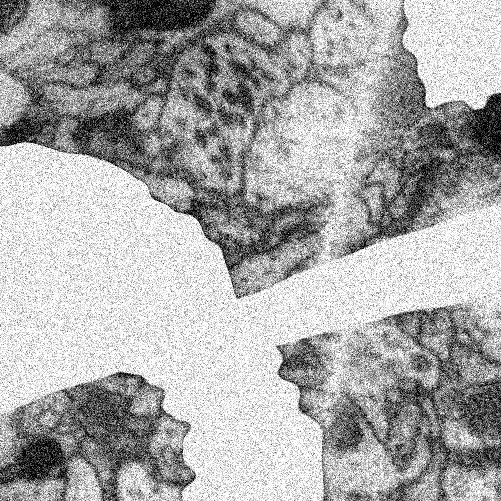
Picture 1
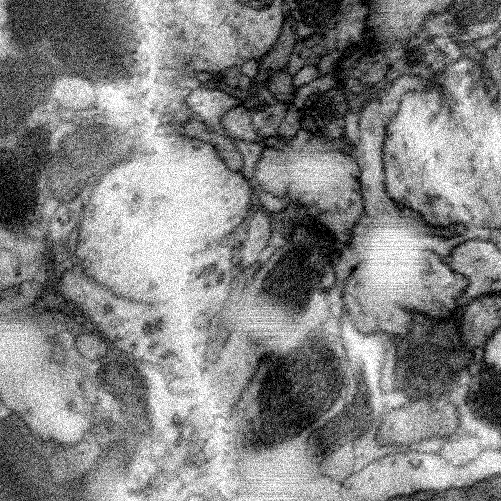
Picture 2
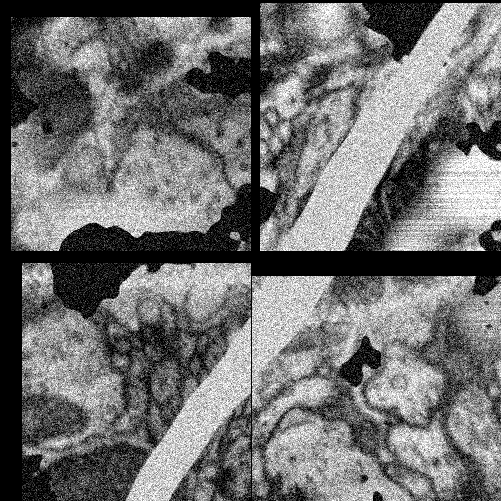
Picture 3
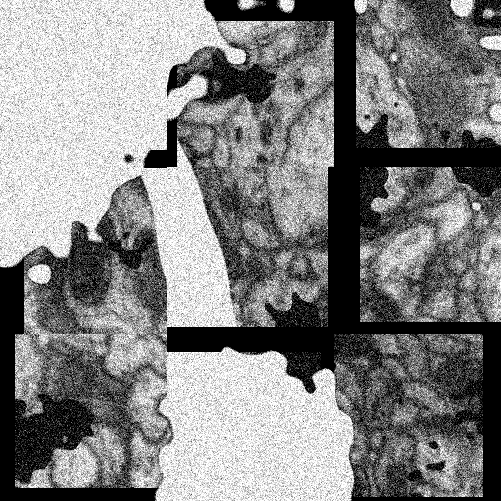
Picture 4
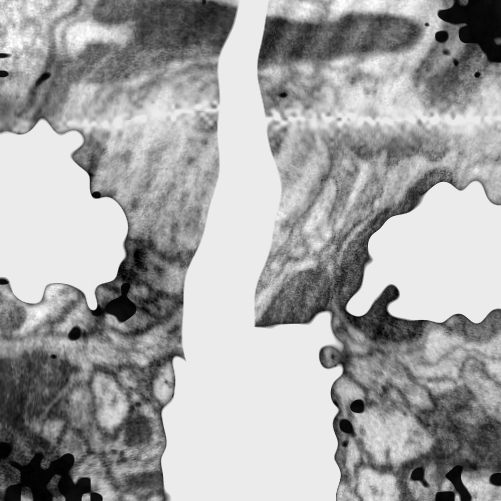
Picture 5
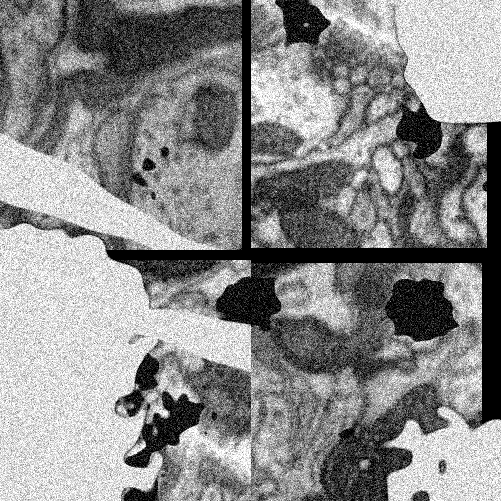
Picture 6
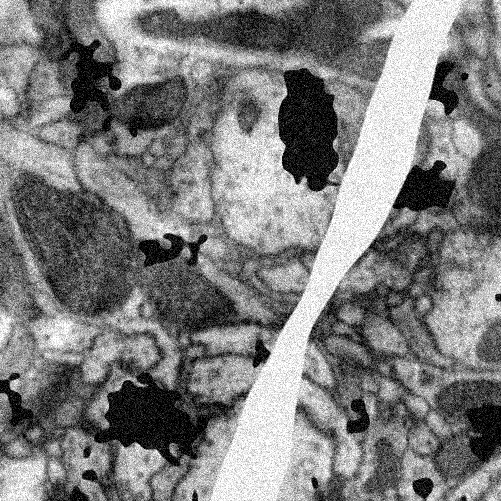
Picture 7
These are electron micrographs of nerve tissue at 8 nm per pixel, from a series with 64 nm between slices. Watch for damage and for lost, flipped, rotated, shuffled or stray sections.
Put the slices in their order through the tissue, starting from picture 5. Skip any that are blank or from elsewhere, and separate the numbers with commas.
5, 6, 7, 3, 2, 4, 1

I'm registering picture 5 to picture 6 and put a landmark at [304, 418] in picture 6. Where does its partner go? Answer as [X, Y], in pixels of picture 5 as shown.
[348, 193]

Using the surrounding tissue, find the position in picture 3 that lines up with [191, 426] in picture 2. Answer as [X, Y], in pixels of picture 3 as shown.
[308, 94]

